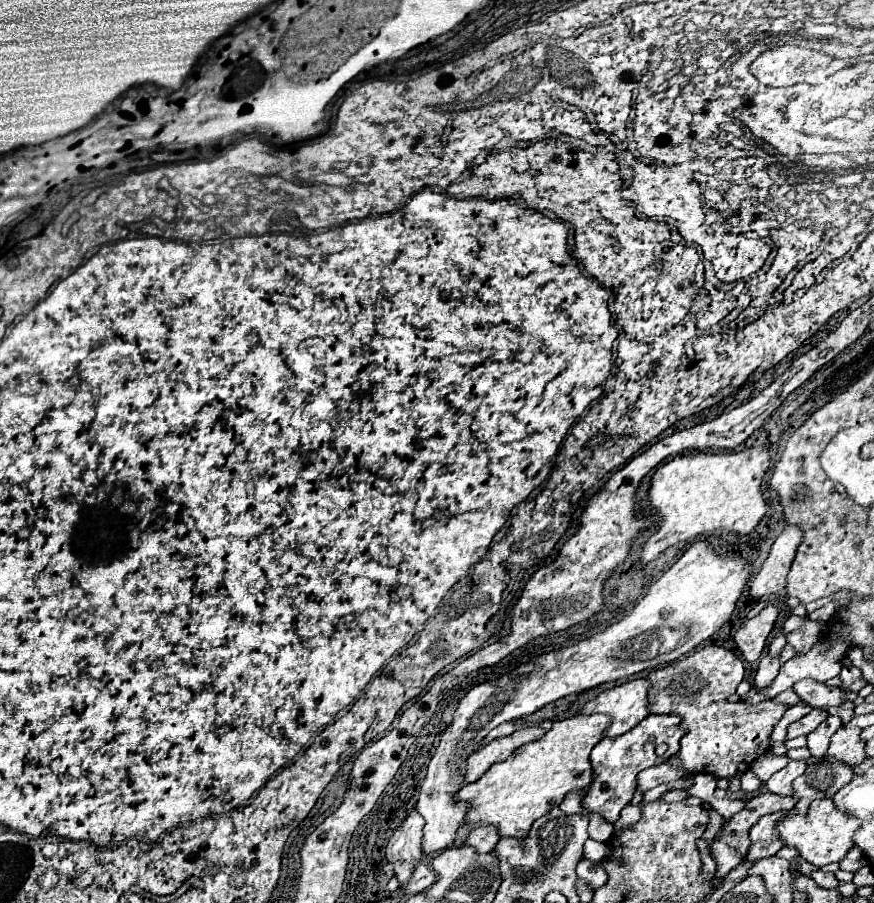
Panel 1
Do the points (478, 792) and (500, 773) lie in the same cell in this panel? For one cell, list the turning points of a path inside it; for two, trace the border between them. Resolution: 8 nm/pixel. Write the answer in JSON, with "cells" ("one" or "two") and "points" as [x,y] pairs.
{"cells":"one","points":[[494,788]]}

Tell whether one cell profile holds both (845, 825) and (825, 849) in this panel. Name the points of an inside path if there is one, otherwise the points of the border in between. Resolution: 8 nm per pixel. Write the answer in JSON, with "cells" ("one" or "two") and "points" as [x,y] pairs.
{"cells":"one","points":[[824,846]]}

